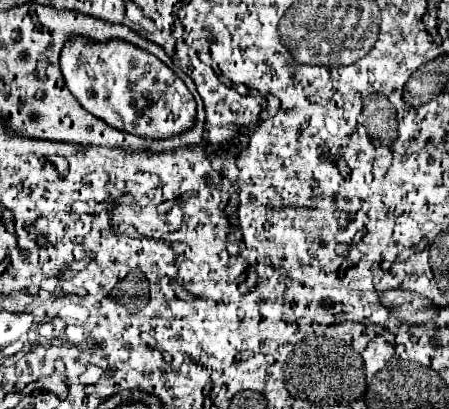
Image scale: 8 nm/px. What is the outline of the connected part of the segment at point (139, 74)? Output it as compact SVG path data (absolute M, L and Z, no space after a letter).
M85 37L71 39L61 53L61 71L69 91L77 97L77 101L89 113L93 113L95 117L99 117L113 129L123 129L125 133L139 135L145 139L171 139L175 135L181 135L193 129L195 125L197 105L193 95L187 91L185 83L157 57L137 49L135 45L129 45L125 41L95 43Z

